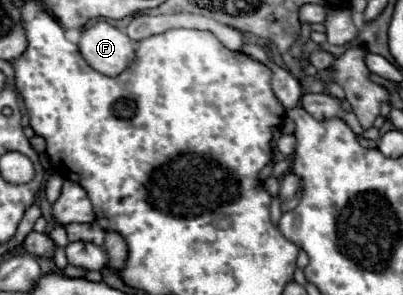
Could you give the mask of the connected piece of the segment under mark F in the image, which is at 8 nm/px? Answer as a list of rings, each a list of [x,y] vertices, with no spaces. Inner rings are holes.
[[[99,20],[85,28],[77,44],[87,64],[105,76],[121,74],[123,68],[127,68],[127,64],[135,58],[133,40],[107,20]]]

